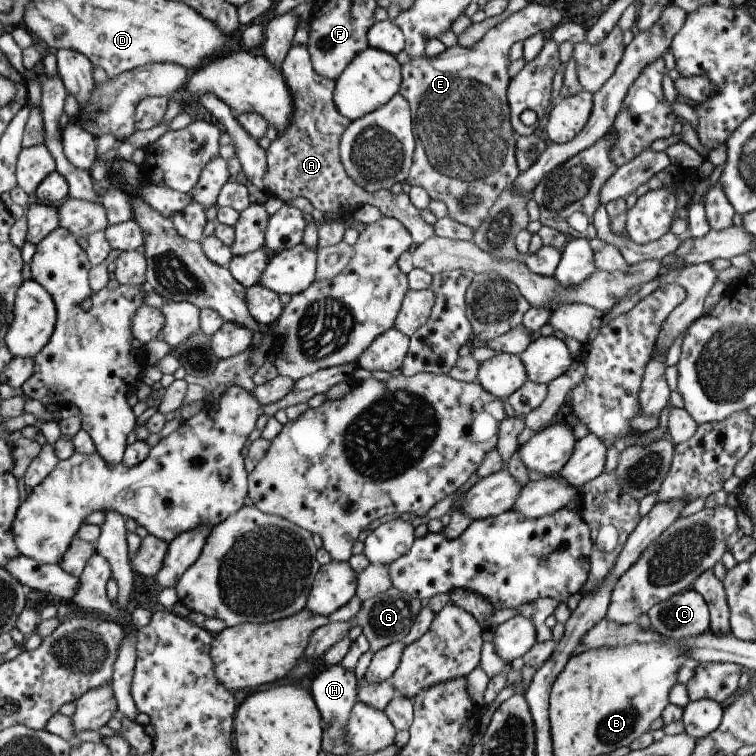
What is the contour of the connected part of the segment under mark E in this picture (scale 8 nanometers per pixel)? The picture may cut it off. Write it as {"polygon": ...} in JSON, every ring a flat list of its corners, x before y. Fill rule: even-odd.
{"polygon":[[527,3,525,7,489,28,473,46,465,48,456,44,445,47,434,57,409,57,407,62,400,64,398,93,410,106,415,139,412,163,405,182,409,187,421,187,429,195,430,200,441,201,446,206,446,216,459,224,465,224,473,231,489,214,499,193,511,185,520,173,514,155,516,136,508,121,510,114,506,99,509,47,517,40,524,41,538,33,547,36,561,24,560,20,561,14,555,8],[465,195,471,195,478,201,463,209,460,200]]}

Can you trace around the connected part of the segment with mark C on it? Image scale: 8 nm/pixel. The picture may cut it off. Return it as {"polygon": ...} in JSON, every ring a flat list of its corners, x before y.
{"polygon":[[692,588,654,604,646,613,650,628,669,639,696,637,709,628,707,605,703,597]]}

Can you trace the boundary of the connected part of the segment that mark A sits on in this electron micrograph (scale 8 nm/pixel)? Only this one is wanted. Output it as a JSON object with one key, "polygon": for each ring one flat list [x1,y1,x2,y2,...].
{"polygon":[[291,46,280,64,279,72,282,74,292,98,292,113,287,126,277,134,274,141,271,141,266,149,266,169,262,176,265,192,269,196,281,199,283,203,296,196,303,196,303,198,307,198,312,208,322,213,330,211,338,213,353,212,363,204,372,204,379,209,383,217,395,217,410,232,412,242,415,242,415,244,421,244,432,237,434,235,432,225,428,225,421,219,419,211,411,204,405,193,392,194,387,189,368,193,363,188,358,187,345,172,339,160,338,142,343,129,351,121,339,114,339,111,335,108,332,101,334,81,321,79,319,75,315,74,305,46]]}

